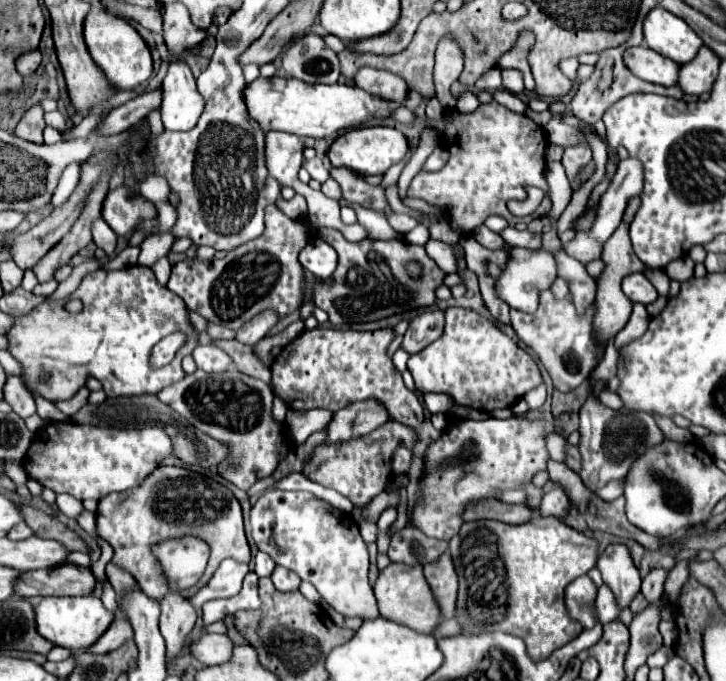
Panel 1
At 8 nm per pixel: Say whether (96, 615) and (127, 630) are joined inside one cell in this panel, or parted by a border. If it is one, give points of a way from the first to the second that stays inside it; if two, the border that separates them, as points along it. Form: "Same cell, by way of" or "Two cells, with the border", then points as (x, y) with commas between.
Two cells, with the border (88, 650), (89, 647), (92, 647), (106, 633), (106, 630), (111, 626), (111, 623), (114, 621), (115, 615)

